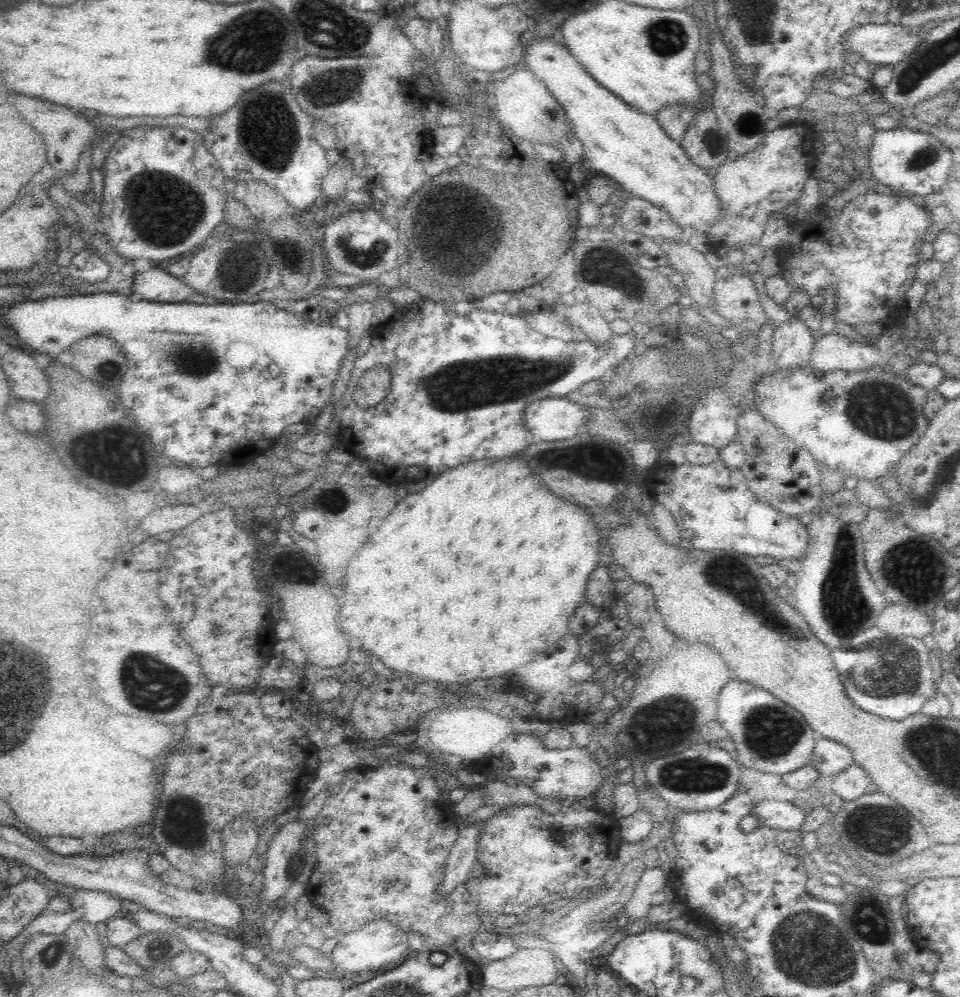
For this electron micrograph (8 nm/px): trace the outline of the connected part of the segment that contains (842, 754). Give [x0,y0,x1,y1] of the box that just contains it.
[809,737,853,778]

